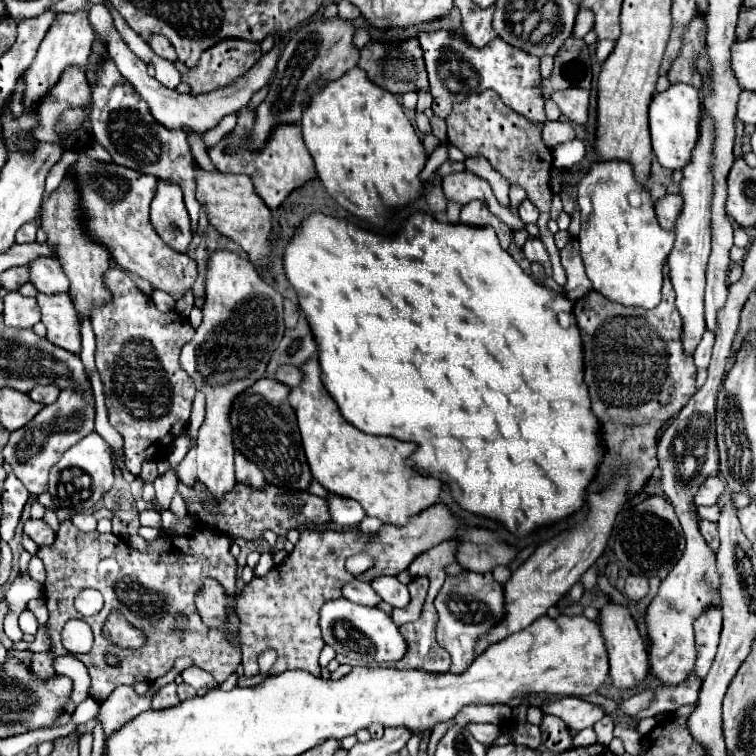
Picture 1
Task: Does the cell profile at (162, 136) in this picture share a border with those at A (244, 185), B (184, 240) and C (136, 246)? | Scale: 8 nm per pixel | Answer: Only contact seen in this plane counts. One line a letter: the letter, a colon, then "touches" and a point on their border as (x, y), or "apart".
A: touches (196, 187)
B: touches (183, 200)
C: touches (136, 169)

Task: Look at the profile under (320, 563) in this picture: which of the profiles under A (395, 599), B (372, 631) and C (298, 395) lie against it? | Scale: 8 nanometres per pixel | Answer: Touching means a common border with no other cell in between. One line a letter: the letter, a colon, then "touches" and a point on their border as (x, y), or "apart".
A: touches (383, 575)
B: touches (320, 614)
C: touches (411, 516)

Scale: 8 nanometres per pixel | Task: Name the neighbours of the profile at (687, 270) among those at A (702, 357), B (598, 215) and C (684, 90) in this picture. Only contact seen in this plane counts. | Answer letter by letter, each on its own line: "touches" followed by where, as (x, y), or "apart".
A: touches (699, 341)
B: touches (672, 246)
C: touches (696, 142)

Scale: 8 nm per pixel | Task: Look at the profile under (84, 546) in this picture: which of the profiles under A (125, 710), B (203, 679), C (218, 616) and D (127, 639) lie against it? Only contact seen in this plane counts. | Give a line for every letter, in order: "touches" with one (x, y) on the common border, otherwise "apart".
A: touches (169, 671)
B: touches (207, 672)
C: touches (195, 603)
D: touches (131, 624)

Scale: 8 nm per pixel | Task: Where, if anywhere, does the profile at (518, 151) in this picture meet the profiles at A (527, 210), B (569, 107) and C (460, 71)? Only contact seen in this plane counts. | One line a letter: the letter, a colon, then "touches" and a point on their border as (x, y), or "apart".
A: touches (536, 207)
B: apart
C: touches (501, 100)

